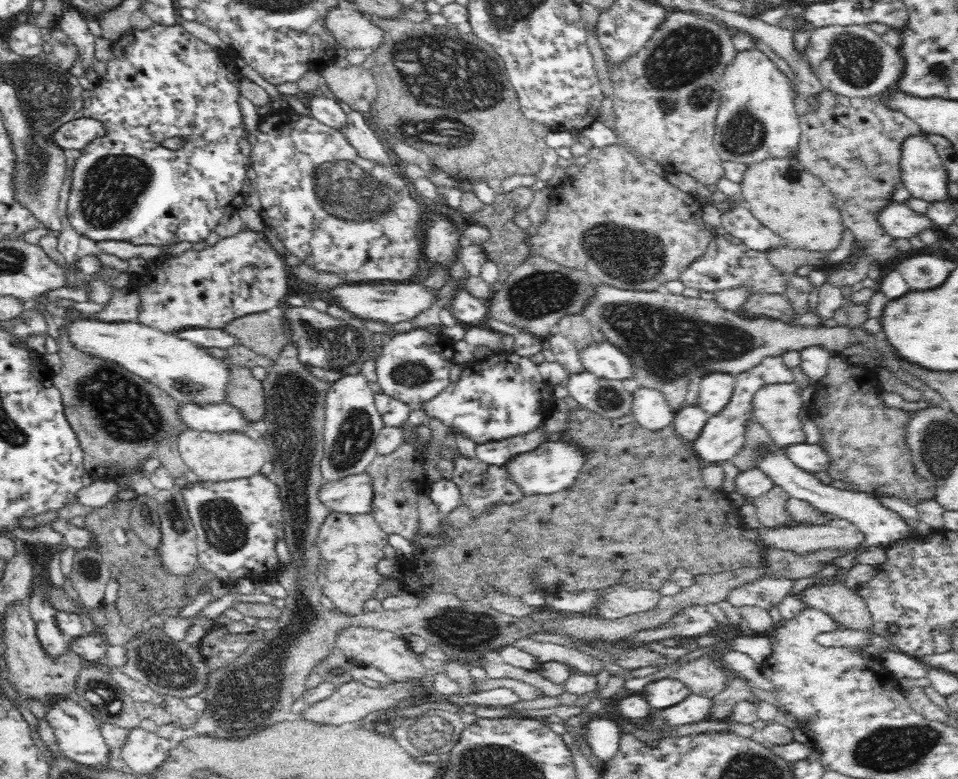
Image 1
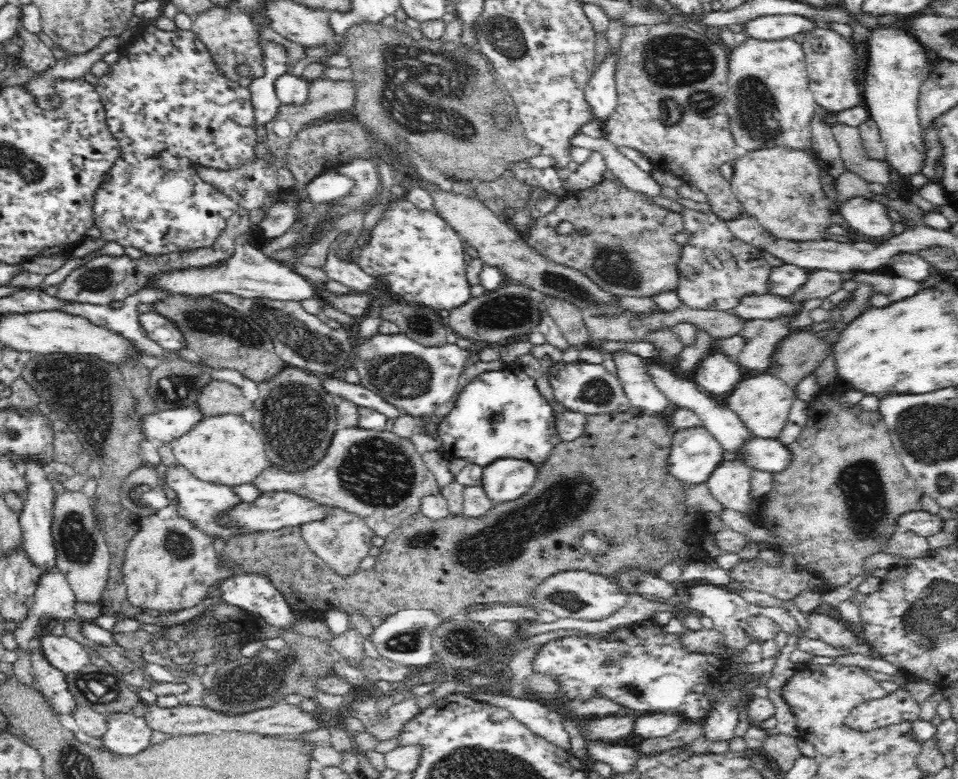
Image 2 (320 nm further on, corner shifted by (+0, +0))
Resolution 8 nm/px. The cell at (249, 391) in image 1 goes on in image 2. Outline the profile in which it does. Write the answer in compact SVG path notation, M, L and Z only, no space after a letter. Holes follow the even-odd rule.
M212 380L204 386L197 406L206 416L241 416L254 409L252 400L244 396L240 387L224 380Z

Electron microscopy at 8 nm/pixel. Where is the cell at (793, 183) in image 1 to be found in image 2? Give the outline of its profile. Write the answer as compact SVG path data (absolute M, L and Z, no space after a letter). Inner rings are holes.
M762 148L746 152L740 160L734 161L734 174L730 181L736 199L741 203L742 210L753 216L764 228L777 237L811 242L812 240L826 240L832 214L830 202L822 189L820 178L822 164L815 159L812 151L794 148Z

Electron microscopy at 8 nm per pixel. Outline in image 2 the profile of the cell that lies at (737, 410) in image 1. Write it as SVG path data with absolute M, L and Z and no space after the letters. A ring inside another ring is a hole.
M705 427L674 431L669 468L686 486L707 482L725 462L724 452Z

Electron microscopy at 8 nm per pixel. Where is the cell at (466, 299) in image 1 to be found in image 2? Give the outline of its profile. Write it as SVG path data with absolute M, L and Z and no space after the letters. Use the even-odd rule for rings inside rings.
M394 197L379 222L370 230L364 248L355 247L349 254L337 255L356 259L366 273L406 301L422 303L435 310L452 311L472 298L466 274L469 259L466 247L459 232L434 210L420 210L406 198Z

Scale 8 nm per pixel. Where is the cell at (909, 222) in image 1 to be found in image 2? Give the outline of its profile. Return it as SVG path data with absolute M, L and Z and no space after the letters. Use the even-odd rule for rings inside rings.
M858 196L846 200L840 206L840 213L849 226L858 233L872 238L888 236L894 228L894 221L884 204Z

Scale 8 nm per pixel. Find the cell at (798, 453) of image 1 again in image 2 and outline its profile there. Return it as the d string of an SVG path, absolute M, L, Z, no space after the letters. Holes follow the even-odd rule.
M754 438L740 450L740 459L754 470L774 474L786 471L794 463L792 449L778 439Z

